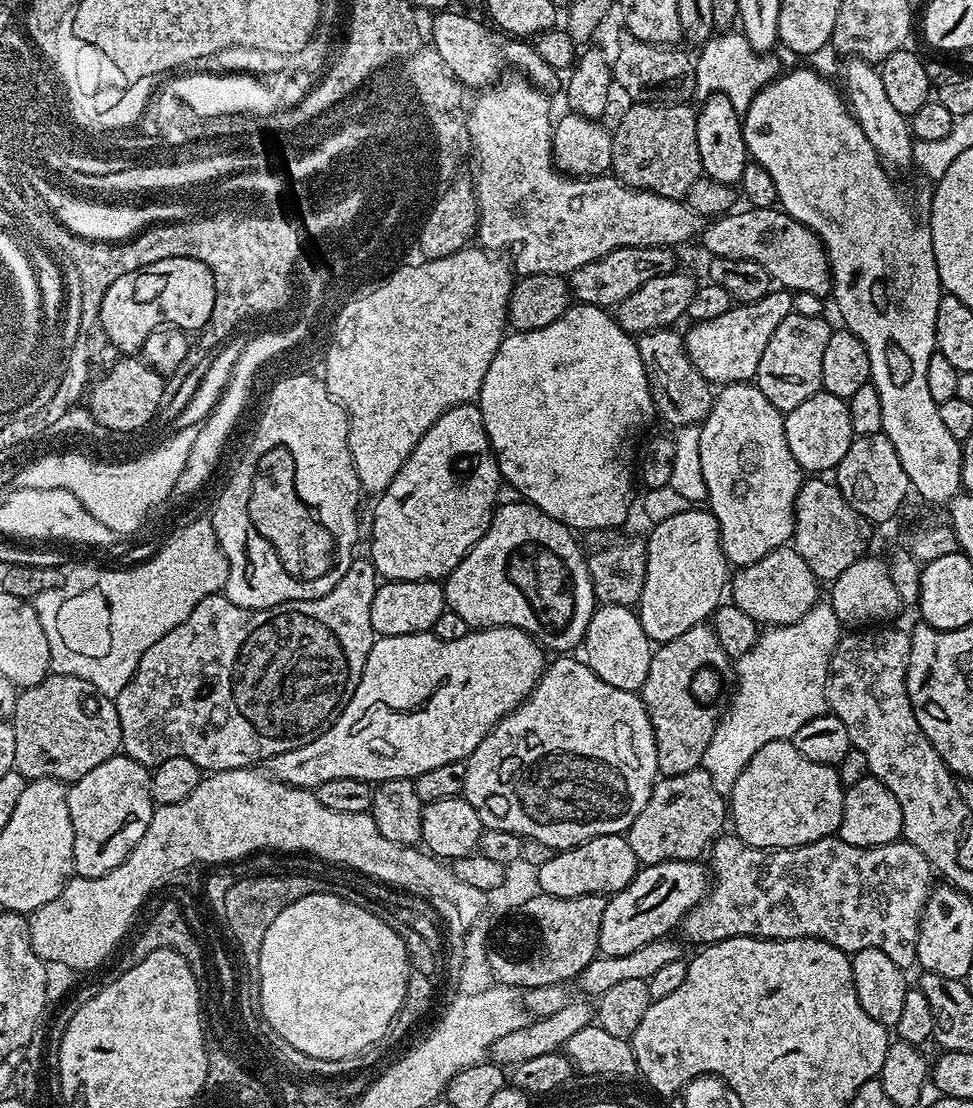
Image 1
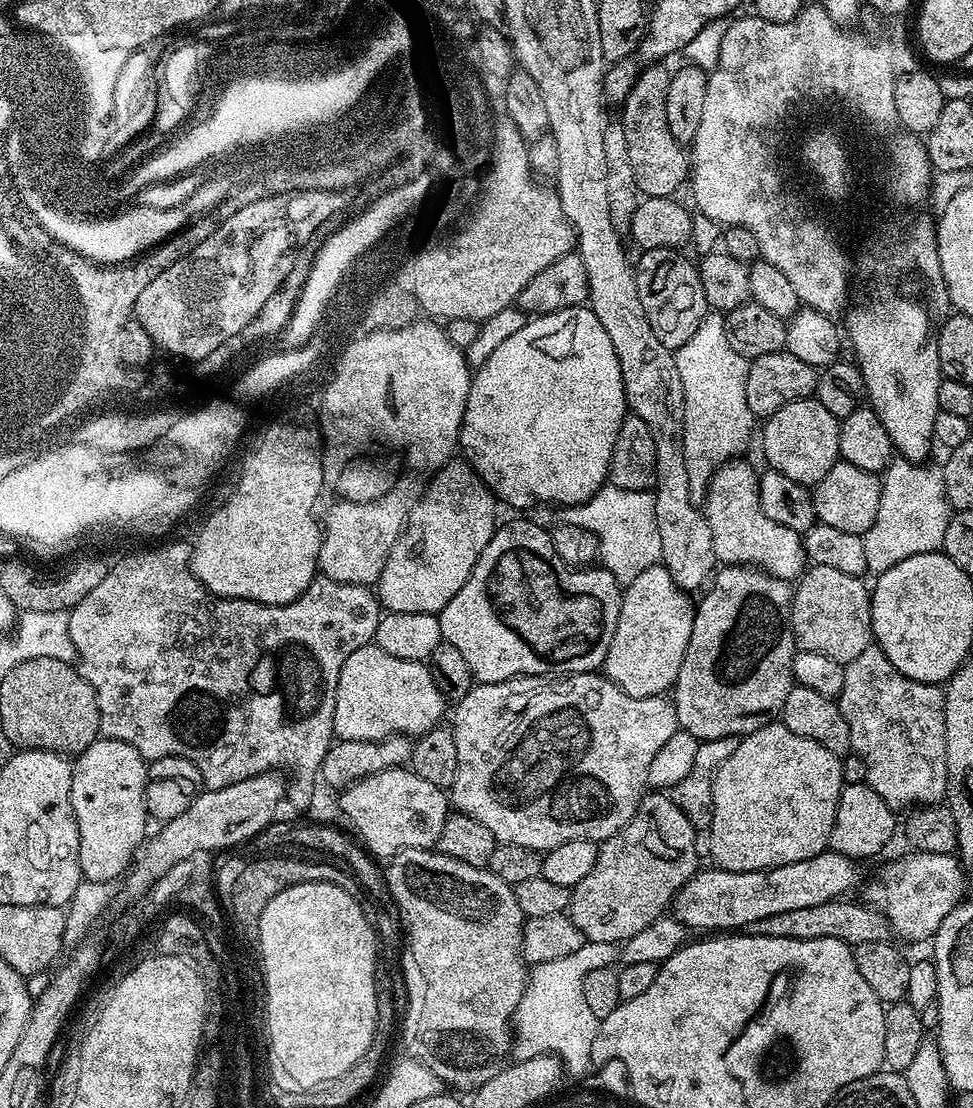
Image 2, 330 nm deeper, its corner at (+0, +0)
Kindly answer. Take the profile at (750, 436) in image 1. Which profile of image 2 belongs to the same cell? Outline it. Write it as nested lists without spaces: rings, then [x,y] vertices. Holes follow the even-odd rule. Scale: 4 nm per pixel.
[[[737,458],[723,464],[712,476],[702,500],[702,511],[708,519],[712,549],[724,566],[751,566],[769,572],[774,578],[795,581],[806,571],[804,541],[801,533],[790,526],[778,526],[766,518],[760,501],[760,478],[757,469]]]

